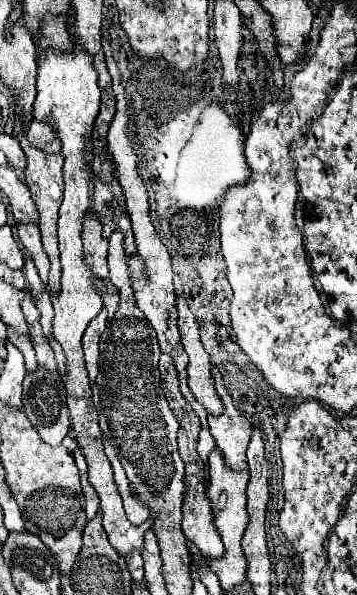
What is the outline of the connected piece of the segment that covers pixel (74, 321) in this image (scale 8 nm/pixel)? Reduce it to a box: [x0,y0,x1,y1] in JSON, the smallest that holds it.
[33,45,145,555]

